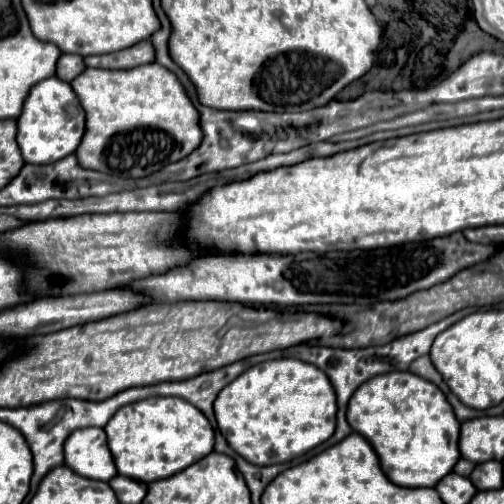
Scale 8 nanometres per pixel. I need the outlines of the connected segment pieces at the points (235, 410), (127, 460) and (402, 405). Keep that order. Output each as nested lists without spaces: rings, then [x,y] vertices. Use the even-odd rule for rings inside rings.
[[[279,358],[247,368],[215,400],[217,428],[229,446],[259,466],[289,462],[323,444],[335,432],[335,390],[329,378],[303,360]]]
[[[155,396],[123,406],[105,426],[109,450],[115,458],[117,472],[139,482],[155,482],[173,476],[193,462],[213,452],[215,432],[209,420],[183,398]]]
[[[389,372],[367,380],[349,400],[347,422],[369,440],[381,460],[387,478],[397,486],[433,488],[447,476],[459,454],[459,428],[445,394],[429,380],[413,372]]]

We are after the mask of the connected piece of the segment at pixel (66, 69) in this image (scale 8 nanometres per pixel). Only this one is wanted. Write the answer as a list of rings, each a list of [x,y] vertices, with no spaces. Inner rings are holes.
[[[63,54],[57,62],[57,78],[65,82],[75,80],[83,70],[85,70],[85,62],[83,56],[79,54]]]

